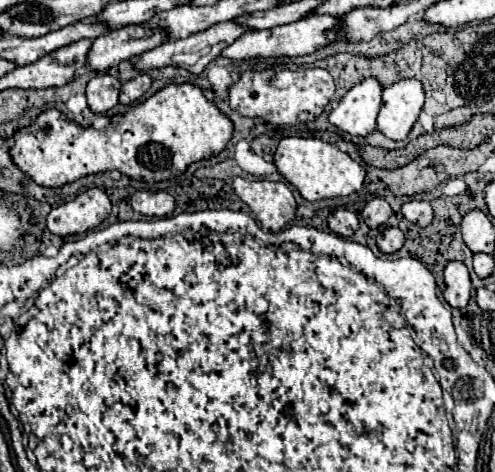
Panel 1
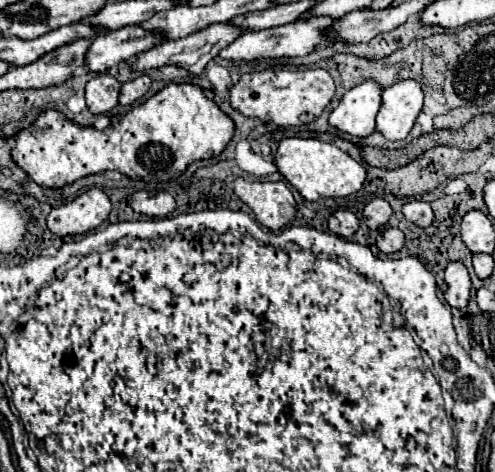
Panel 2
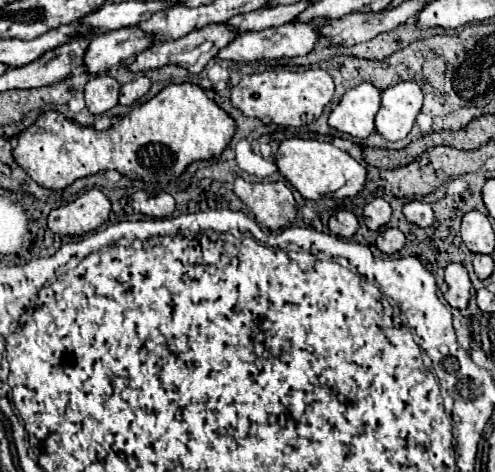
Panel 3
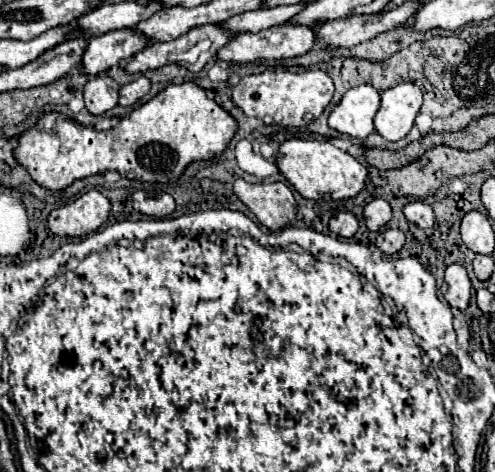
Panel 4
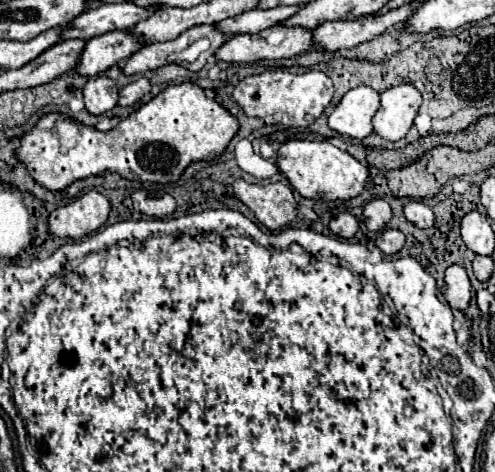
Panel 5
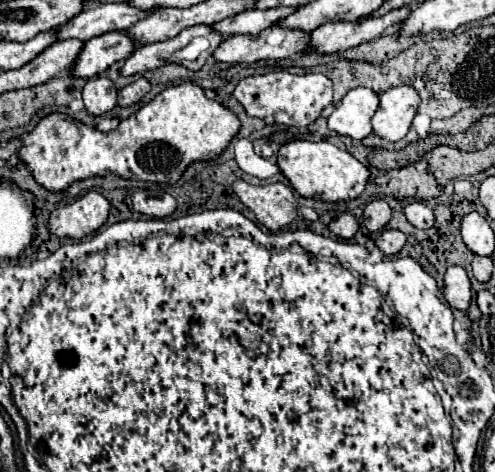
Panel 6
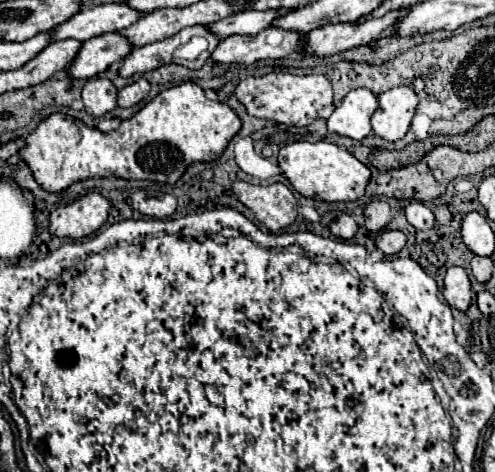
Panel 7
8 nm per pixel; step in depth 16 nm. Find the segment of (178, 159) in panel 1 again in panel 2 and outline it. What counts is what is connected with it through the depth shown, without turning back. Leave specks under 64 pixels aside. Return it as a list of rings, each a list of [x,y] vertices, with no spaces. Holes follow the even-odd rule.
[[[168,84],[164,90],[148,98],[144,104],[134,106],[126,116],[122,116],[116,124],[112,124],[108,130],[94,130],[92,126],[84,128],[62,118],[56,110],[46,110],[38,116],[38,120],[16,134],[16,148],[12,150],[14,162],[40,186],[46,188],[64,188],[66,184],[72,184],[78,178],[106,172],[106,170],[118,170],[120,174],[132,178],[132,180],[144,180],[144,182],[168,182],[172,178],[172,172],[176,172],[176,178],[188,168],[188,164],[196,160],[208,160],[214,156],[220,156],[220,152],[228,146],[230,138],[234,134],[234,122],[230,116],[226,116],[212,100],[206,98],[204,90],[196,84]]]

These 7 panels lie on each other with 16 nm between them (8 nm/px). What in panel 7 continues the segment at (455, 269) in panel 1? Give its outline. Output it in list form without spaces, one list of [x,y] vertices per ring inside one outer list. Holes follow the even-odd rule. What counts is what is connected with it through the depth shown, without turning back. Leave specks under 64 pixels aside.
[[[448,268],[446,278],[444,278],[444,290],[442,296],[446,298],[446,302],[450,304],[450,308],[456,310],[468,310],[470,300],[472,300],[472,288],[470,288],[470,280],[464,272],[464,268]]]

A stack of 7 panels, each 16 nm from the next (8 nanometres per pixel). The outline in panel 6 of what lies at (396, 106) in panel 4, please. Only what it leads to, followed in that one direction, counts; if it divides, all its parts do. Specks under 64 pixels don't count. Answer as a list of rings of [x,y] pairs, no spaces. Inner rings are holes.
[[[396,86],[380,94],[380,106],[372,116],[374,134],[384,140],[400,140],[410,130],[420,96],[412,86]]]

